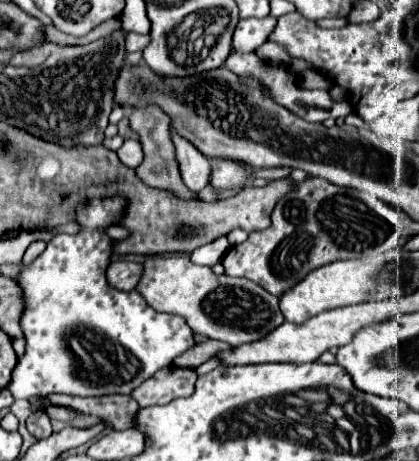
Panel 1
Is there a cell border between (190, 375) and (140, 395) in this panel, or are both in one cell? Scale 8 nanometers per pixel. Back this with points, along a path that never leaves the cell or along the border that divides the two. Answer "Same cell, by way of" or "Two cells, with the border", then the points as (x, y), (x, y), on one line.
Same cell, by way of (164, 383)

